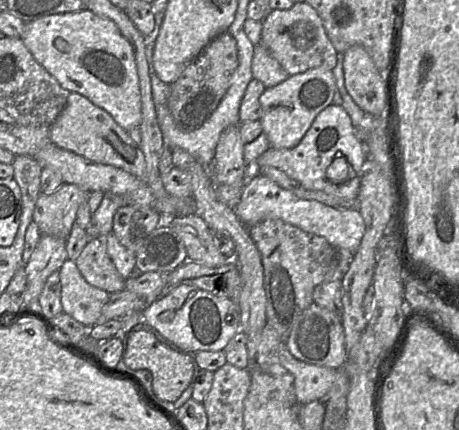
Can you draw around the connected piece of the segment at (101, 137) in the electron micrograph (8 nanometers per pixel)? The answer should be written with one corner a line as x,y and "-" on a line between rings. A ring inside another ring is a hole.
70,92
64,109
49,128
49,138
58,147
94,163
111,165
146,180
146,162
140,147
108,112
78,93

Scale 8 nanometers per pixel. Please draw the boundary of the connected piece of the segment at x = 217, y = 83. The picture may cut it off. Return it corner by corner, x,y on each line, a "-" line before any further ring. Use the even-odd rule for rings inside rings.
228,31
211,40
200,54
186,66
180,77
170,84
170,95
168,98
169,111
175,124
180,130
184,132
192,132
198,129
208,119
226,93
237,66
237,43

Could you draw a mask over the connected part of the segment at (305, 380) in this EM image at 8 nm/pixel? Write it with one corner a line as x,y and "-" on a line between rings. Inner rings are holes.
286,341
278,347
280,364
294,378
297,402
301,405
323,397
333,385
336,369
309,364
296,359
289,351

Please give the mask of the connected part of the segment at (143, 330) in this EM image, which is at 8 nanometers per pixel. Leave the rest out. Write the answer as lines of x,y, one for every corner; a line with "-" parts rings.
138,325
128,332
122,339
123,354
120,366
129,371
148,371
152,378
153,397
157,401
173,403
190,382
196,382
200,369
194,360
194,354
184,352
174,344
171,344
171,347
166,345
158,340
154,332
157,331
146,325

